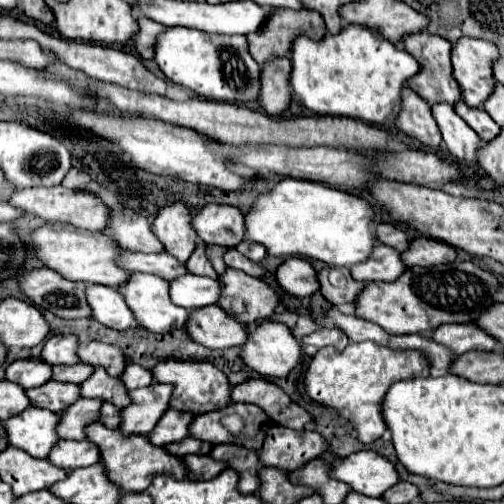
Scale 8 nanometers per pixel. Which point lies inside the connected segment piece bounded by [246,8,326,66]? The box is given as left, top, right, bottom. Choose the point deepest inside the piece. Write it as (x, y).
(282, 26)

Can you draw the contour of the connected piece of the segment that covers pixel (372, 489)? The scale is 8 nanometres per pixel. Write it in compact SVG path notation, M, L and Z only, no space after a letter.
M362 450L346 456L342 462L332 466L332 478L350 484L354 492L374 498L380 498L400 480L394 464L374 450Z

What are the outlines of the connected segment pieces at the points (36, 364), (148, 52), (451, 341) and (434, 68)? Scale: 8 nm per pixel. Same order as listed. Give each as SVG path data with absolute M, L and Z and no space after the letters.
M16 360L6 368L6 380L16 382L20 386L34 388L34 386L42 386L52 378L52 366L46 364L44 360Z
M146 16L138 18L138 32L134 34L132 40L134 40L136 52L138 52L142 58L150 60L150 58L154 56L154 42L156 42L156 36L158 36L164 28L166 28L166 26L158 24L158 22L154 22L154 20L146 18Z
M446 324L432 334L436 342L450 346L456 356L470 352L470 350L496 350L498 340L484 332L478 324Z
M420 30L416 34L406 34L402 40L400 40L400 46L412 54L418 64L420 64L420 72L408 80L408 86L418 92L420 98L424 98L428 104L434 104L434 102L448 102L448 104L454 104L458 102L458 84L450 78L450 50L452 50L452 44L448 40L444 40L442 36L436 36L436 34L428 34L426 30Z

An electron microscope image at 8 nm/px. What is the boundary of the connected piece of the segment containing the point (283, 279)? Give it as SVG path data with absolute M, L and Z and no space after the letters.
M290 256L288 260L284 260L278 266L276 278L278 278L278 284L288 294L298 296L298 298L312 296L320 288L318 276L316 276L316 270L312 268L312 264L298 256Z

